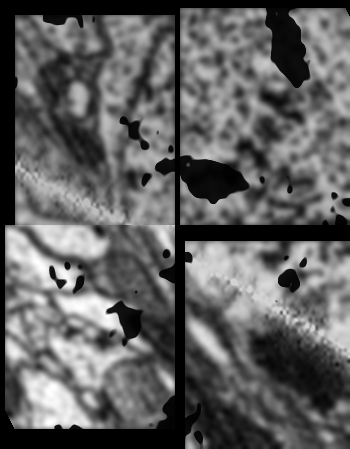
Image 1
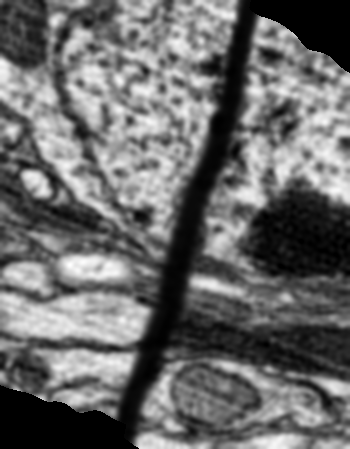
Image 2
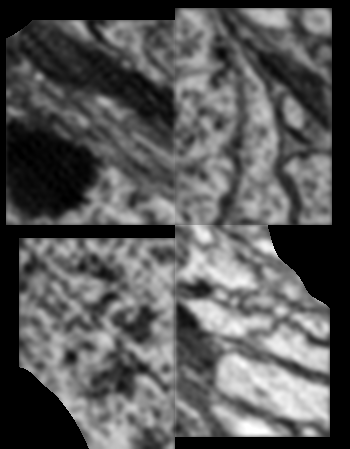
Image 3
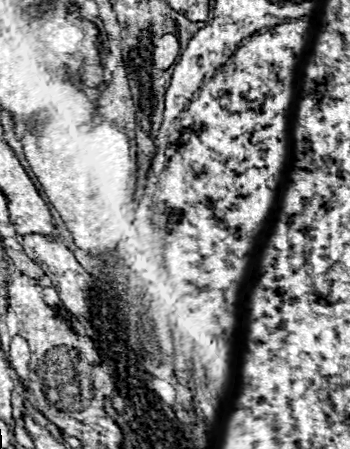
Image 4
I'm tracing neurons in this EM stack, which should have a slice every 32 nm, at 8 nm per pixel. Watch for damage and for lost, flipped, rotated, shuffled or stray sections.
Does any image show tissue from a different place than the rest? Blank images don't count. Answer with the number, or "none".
none

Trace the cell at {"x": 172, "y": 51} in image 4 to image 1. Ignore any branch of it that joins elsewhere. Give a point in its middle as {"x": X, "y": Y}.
{"x": 80, "y": 95}

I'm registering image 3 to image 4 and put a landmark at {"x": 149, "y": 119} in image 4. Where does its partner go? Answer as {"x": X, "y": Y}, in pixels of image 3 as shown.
{"x": 260, "y": 54}

